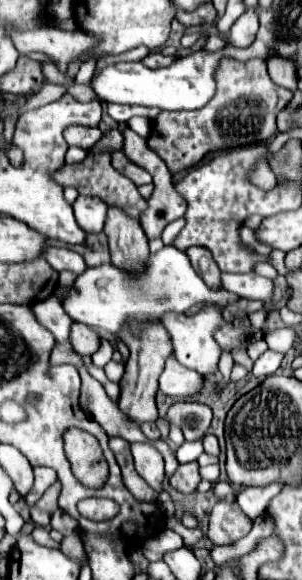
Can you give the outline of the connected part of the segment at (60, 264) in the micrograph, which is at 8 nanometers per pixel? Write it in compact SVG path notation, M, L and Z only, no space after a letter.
M47 246L47 252L43 254L43 258L45 258L57 272L61 272L61 270L71 270L71 272L75 272L75 274L81 274L81 272L87 268L87 264L83 262L83 258L81 258L77 252L67 250L67 248Z

